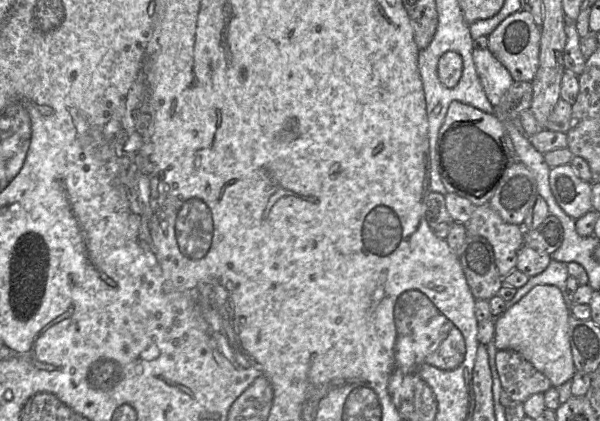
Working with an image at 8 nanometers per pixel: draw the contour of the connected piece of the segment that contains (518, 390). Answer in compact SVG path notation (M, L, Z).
M498 350L495 365L502 389L512 401L523 403L531 395L552 387L550 380L517 351Z

